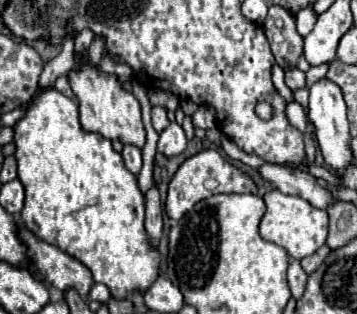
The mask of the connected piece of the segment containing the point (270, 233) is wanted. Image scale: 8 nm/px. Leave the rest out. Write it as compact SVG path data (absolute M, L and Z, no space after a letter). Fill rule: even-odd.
M280 190L266 192L264 202L266 202L266 212L260 220L260 236L264 240L286 248L286 252L296 260L302 260L302 258L314 254L326 242L326 236L328 236L328 214L326 214L326 210L314 208L304 198L288 196L288 194L282 194Z

